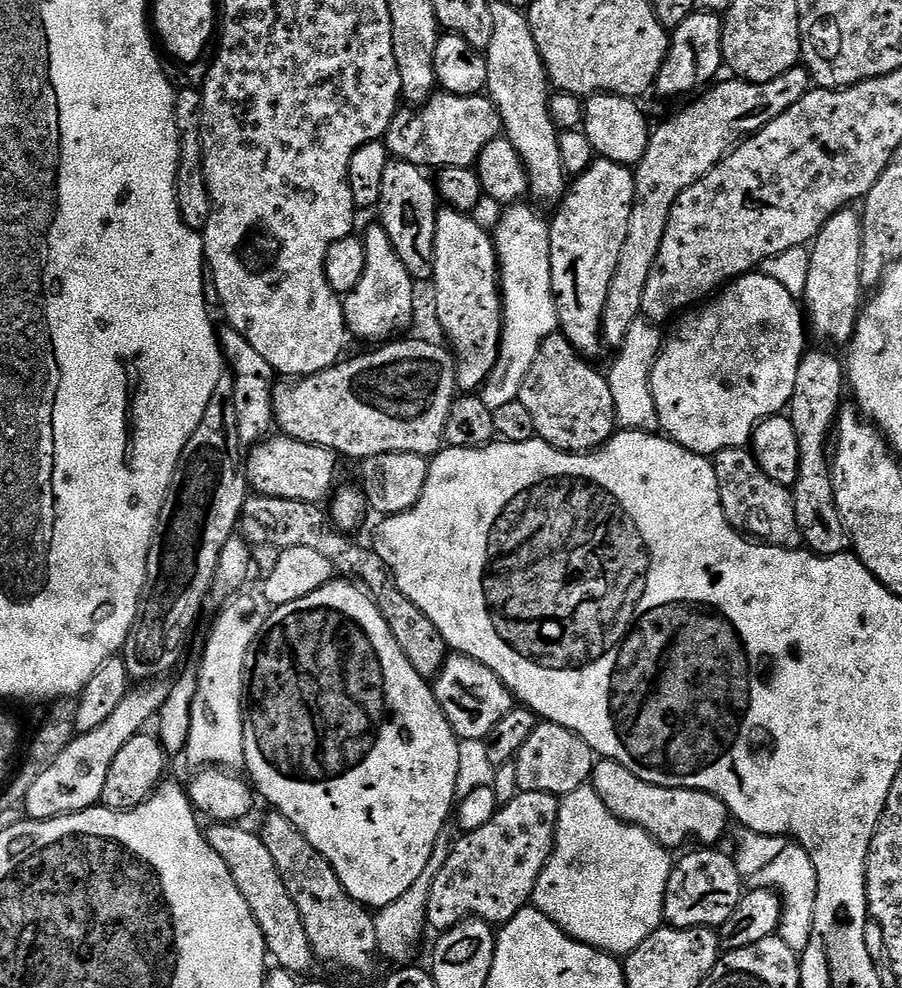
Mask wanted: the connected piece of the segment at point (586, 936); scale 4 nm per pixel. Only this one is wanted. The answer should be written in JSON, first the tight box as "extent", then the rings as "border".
{"extent":[531,786,674,958],"border":[[[585,786],[574,790],[570,795],[560,800],[560,813],[556,823],[556,838],[552,849],[552,857],[546,862],[546,866],[538,878],[531,903],[539,912],[546,914],[546,918],[550,918],[550,922],[558,925],[570,938],[574,938],[591,948],[597,948],[599,952],[608,952],[614,957],[623,958],[630,955],[634,950],[638,950],[638,946],[642,946],[642,942],[646,942],[646,938],[650,938],[650,934],[657,932],[665,923],[666,882],[670,882],[673,863],[674,856],[669,849],[663,848],[656,839],[643,832],[638,826],[614,818],[614,814],[610,814],[610,810],[606,810],[606,802],[602,802],[602,798],[598,798],[598,794],[591,786]]]}

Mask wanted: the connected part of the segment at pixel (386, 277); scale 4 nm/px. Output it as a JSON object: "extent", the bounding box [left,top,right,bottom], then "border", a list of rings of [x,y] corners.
{"extent":[342,222,417,342],"border":[[[373,222],[362,232],[362,239],[366,246],[366,270],[362,282],[358,282],[358,286],[343,297],[342,311],[353,337],[384,342],[395,337],[399,328],[411,322],[412,311],[416,308],[417,285],[406,266],[402,266],[402,258],[398,258],[394,242],[390,242],[390,234],[386,234],[383,224]]]}

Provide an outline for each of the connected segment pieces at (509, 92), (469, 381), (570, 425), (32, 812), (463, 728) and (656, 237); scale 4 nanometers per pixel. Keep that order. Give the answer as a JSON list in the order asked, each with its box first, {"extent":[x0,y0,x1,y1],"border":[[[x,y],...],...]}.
[{"extent":[486,3,570,205],"border":[[[511,3],[492,4],[494,14],[494,38],[486,49],[488,58],[487,95],[494,102],[500,115],[503,135],[512,143],[514,150],[528,171],[528,190],[531,199],[544,204],[559,205],[570,191],[570,176],[564,170],[559,149],[560,132],[550,114],[550,81],[548,71],[534,42],[527,15]]]},{"extent":[431,206,504,394],"border":[[[444,206],[436,213],[431,283],[436,284],[436,320],[444,331],[443,339],[456,357],[457,389],[464,394],[479,393],[490,378],[500,353],[504,325],[500,261],[496,258],[496,246],[490,232],[457,208]]]},{"extent":[519,334,618,452],"border":[[[563,334],[547,336],[534,366],[530,366],[530,374],[526,374],[526,382],[522,382],[519,400],[534,417],[537,437],[562,452],[593,451],[612,439],[618,428],[607,375],[588,364]]]},{"extent":[22,682,168,820],"border":[[[144,682],[139,686],[133,687],[126,698],[122,698],[118,710],[102,722],[102,726],[96,727],[95,730],[79,733],[38,774],[34,781],[34,786],[26,793],[26,798],[22,805],[22,812],[30,820],[53,820],[59,816],[69,816],[75,812],[84,812],[88,808],[97,807],[102,798],[102,786],[106,786],[106,774],[110,774],[110,762],[114,762],[118,750],[130,742],[130,738],[141,735],[145,731],[144,723],[151,721],[157,715],[166,702],[168,693],[168,684],[156,684],[160,682]]]},{"extent":[434,652,514,741],"border":[[[452,652],[444,659],[439,674],[434,681],[434,691],[438,706],[442,706],[442,714],[446,714],[446,722],[454,730],[460,740],[487,741],[488,735],[510,714],[514,707],[514,697],[511,690],[480,660],[463,656],[460,652]]]},{"extent":[600,66,810,350],"border":[[[803,66],[786,70],[786,74],[770,82],[728,79],[732,80],[721,79],[713,83],[695,97],[697,100],[693,104],[678,109],[657,128],[655,125],[648,138],[646,154],[642,154],[640,163],[635,165],[630,226],[626,230],[626,242],[622,242],[622,254],[618,254],[610,294],[606,294],[600,327],[603,343],[607,347],[609,344],[612,350],[619,350],[624,345],[630,326],[641,319],[642,294],[646,294],[646,281],[650,279],[654,258],[658,258],[658,250],[662,250],[662,238],[668,229],[674,202],[686,189],[694,186],[694,182],[714,170],[714,166],[737,144],[790,110],[790,106],[797,104],[810,90],[810,73]]]}]

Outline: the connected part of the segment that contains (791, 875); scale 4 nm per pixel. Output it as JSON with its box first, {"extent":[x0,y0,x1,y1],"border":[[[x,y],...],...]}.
{"extent":[754,842,818,953],"border":[[[789,842],[782,854],[758,871],[754,877],[755,887],[771,888],[780,895],[780,930],[779,937],[790,950],[804,953],[810,942],[810,930],[814,930],[814,902],[818,894],[818,874],[810,854],[795,842]]]}

